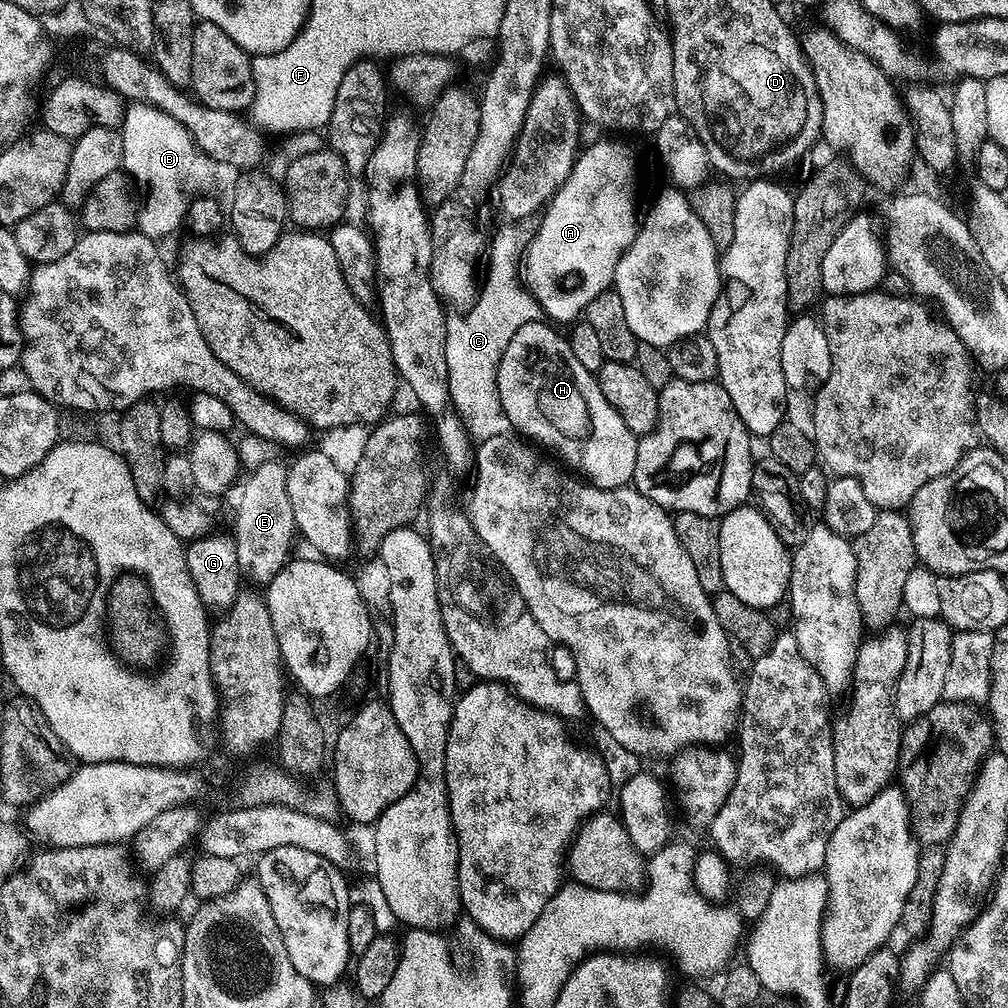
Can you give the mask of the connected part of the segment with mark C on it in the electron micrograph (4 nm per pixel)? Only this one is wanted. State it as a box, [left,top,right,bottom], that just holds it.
[448,237,541,442]

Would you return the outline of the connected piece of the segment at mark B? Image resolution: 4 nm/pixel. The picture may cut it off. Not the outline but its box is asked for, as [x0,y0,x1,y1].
[118,103,242,242]

